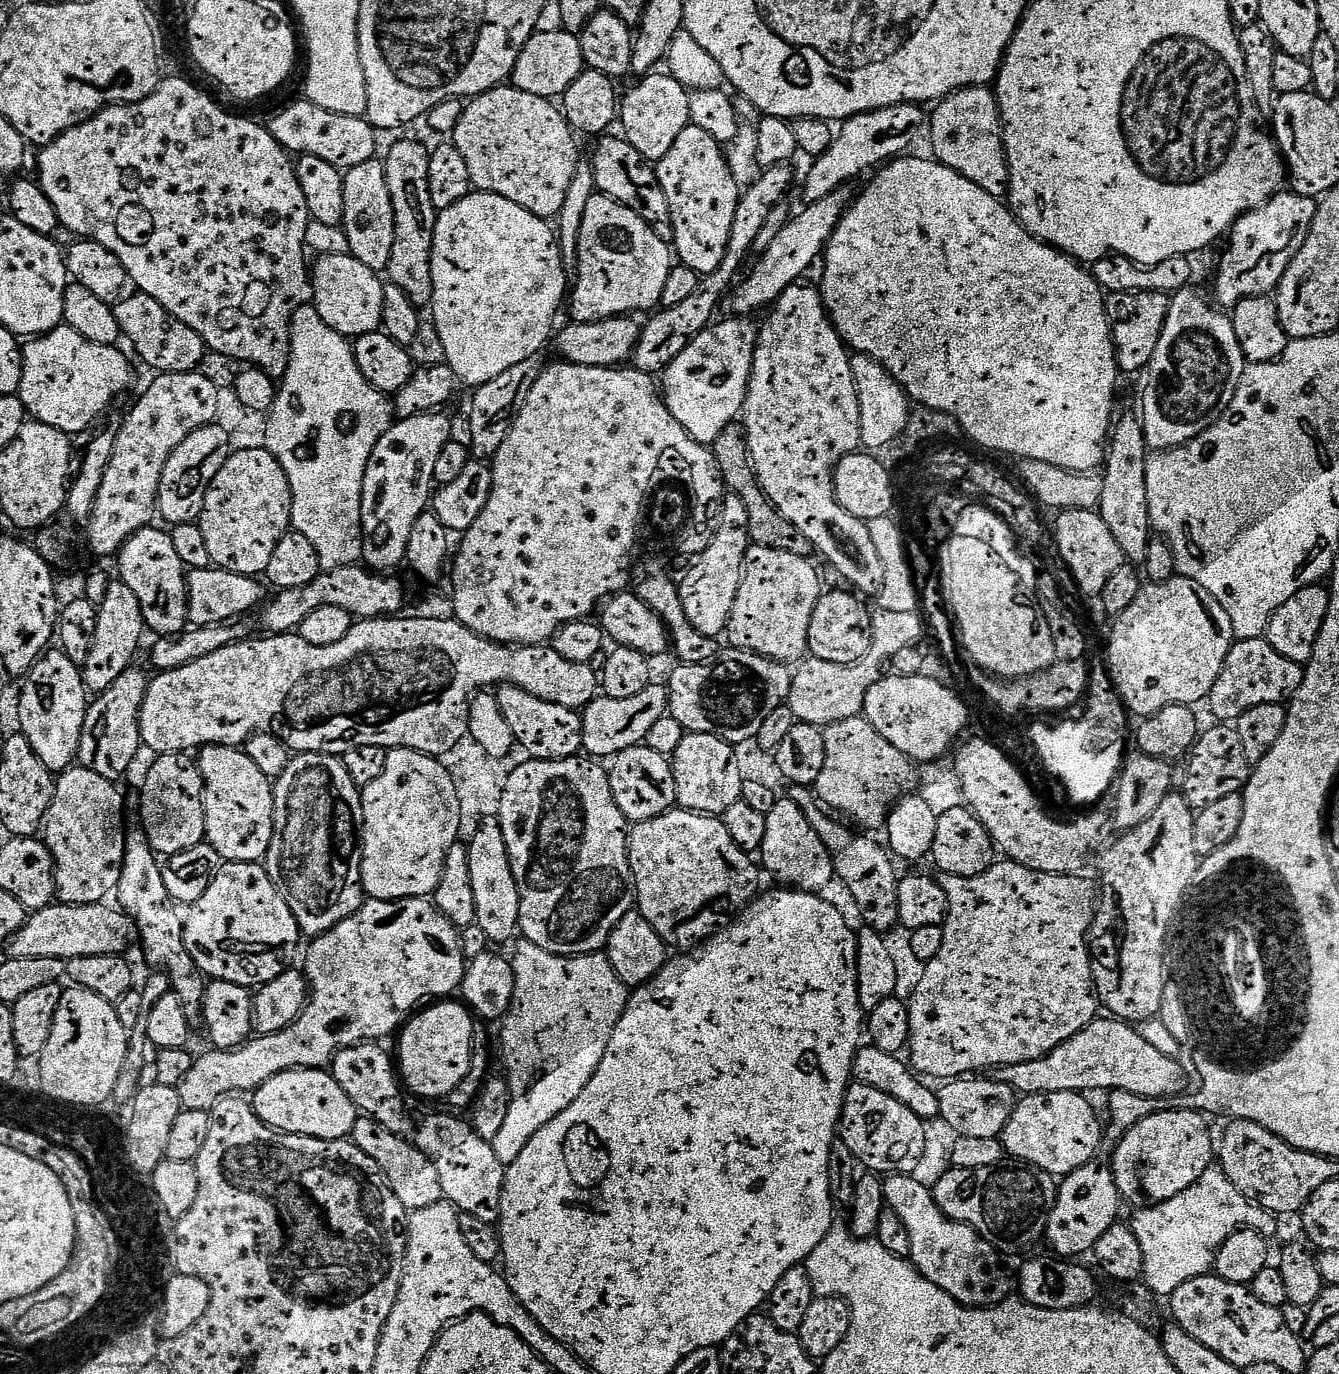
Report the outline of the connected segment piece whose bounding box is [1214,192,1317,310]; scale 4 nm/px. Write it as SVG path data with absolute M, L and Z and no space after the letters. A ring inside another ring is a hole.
M1292 192L1278 198L1274 206L1271 206L1270 210L1266 210L1260 217L1255 217L1252 221L1238 227L1236 237L1219 257L1221 260L1216 272L1214 296L1224 310L1231 310L1243 303L1266 298L1275 293L1287 266L1298 252L1298 247L1302 246L1302 239L1308 234L1315 216L1316 203L1317 201L1311 195Z

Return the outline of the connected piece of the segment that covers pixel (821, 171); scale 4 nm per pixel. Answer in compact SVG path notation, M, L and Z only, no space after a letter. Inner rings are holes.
M916 102L890 104L884 108L875 108L851 116L849 120L843 121L839 125L840 133L831 141L829 148L811 161L812 169L809 170L802 188L803 199L812 196L808 204L819 205L835 188L840 188L847 180L854 179L867 164L872 164L875 160L896 158L907 153L911 149L908 147L911 146L920 123L923 125L926 120L926 112L924 114L919 107L921 105Z

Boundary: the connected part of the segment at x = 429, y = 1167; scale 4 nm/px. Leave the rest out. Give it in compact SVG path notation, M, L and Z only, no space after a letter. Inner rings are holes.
M357 1118L352 1123L350 1139L367 1156L374 1158L374 1162L384 1173L390 1190L394 1190L398 1202L402 1202L405 1209L425 1208L430 1204L439 1203L445 1195L446 1189L440 1182L436 1164L421 1148L416 1147L411 1139L391 1133L390 1130L384 1129L378 1122L369 1118Z

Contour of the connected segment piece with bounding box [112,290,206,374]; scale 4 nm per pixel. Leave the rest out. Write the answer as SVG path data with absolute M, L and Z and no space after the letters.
M136 290L133 296L124 294L112 304L114 314L118 318L118 326L120 327L123 339L132 343L134 351L140 355L140 360L148 368L153 368L153 373L162 372L194 372L201 367L204 360L206 349L204 341L196 336L190 330L190 326L186 326L182 322L178 322L178 318L170 315L162 306L158 306L158 302L154 302L154 298L150 298L150 294Z

